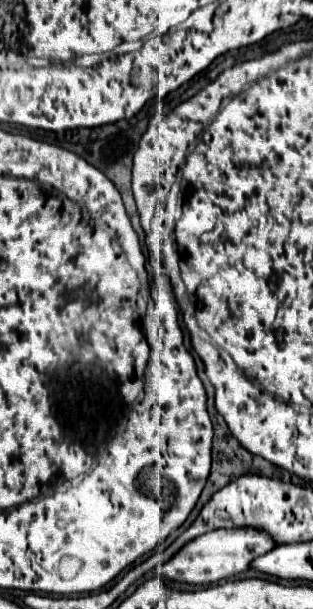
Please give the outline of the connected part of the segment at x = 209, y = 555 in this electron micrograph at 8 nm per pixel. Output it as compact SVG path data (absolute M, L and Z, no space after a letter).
M248 528L212 530L208 534L202 534L194 540L190 540L180 552L176 552L176 556L172 556L172 560L168 560L160 566L160 574L172 582L182 582L182 584L194 584L194 586L216 584L224 578L230 578L230 576L236 576L236 574L248 570L248 566L254 558L266 554L272 548L274 548L274 544L266 532L256 532L256 530L248 530Z

